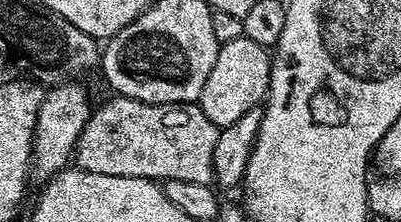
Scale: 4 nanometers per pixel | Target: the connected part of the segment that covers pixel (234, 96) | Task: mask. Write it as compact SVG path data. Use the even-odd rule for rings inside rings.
M245 35L235 38L235 42L227 42L217 49L215 66L211 66L211 74L207 74L207 82L203 82L199 106L207 118L218 130L231 126L238 118L243 118L247 110L258 107L269 94L270 49L259 46L259 42L251 42Z

